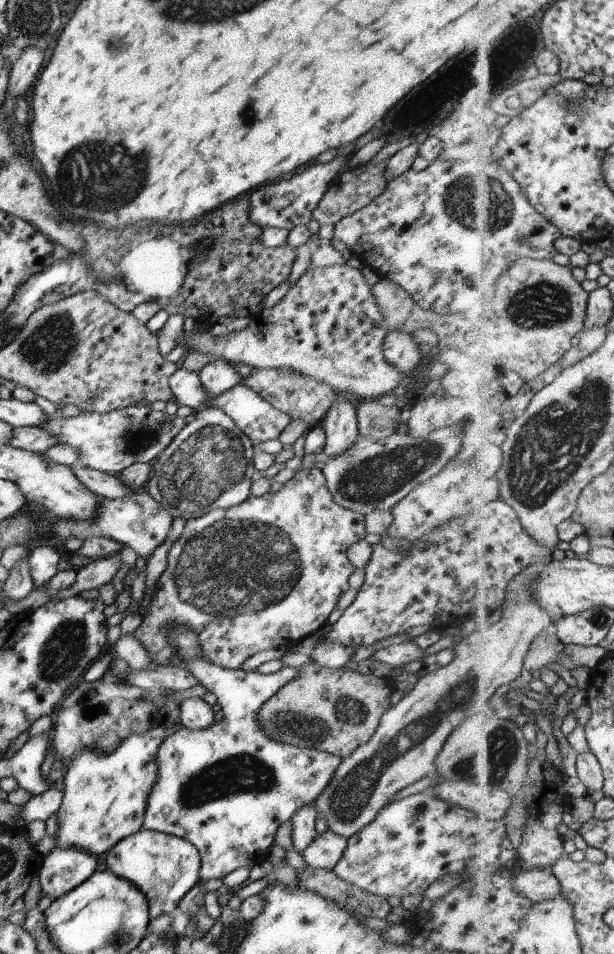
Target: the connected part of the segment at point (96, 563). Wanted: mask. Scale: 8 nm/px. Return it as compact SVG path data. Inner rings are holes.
M115 553L111 557L102 559L94 559L84 567L76 571L75 583L68 589L62 589L56 594L52 594L51 599L64 599L77 595L82 590L97 590L103 584L111 582L111 578L115 576L115 572L121 566L121 558L119 553Z

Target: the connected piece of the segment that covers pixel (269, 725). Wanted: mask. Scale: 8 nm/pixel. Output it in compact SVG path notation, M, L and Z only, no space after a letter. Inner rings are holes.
M310 661L308 664L298 666L296 675L261 704L256 710L256 721L260 729L274 741L306 749L317 749L342 759L371 738L381 715L390 707L390 692L387 678L360 674L344 667L328 669Z

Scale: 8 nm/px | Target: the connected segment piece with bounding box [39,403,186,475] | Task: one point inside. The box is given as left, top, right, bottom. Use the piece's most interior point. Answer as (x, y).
(108, 442)

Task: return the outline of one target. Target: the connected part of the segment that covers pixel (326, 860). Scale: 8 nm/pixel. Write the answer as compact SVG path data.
M327 830L316 835L313 842L299 853L307 867L331 871L345 850L346 838Z

